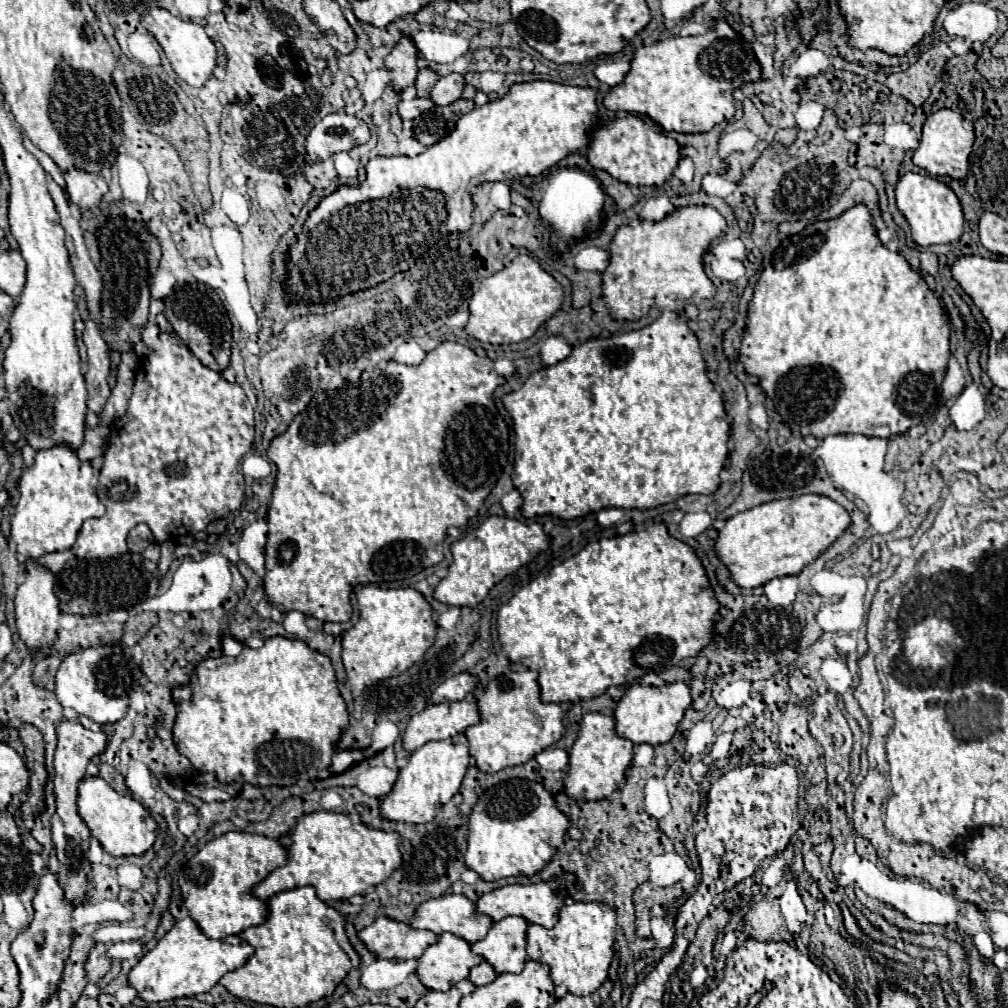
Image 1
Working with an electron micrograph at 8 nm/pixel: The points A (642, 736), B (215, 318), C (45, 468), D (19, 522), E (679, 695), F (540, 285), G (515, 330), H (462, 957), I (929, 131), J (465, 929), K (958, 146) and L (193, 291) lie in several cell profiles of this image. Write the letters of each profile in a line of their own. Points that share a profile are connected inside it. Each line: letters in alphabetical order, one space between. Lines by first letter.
A E
B L
C D
F G
H
I K
J

